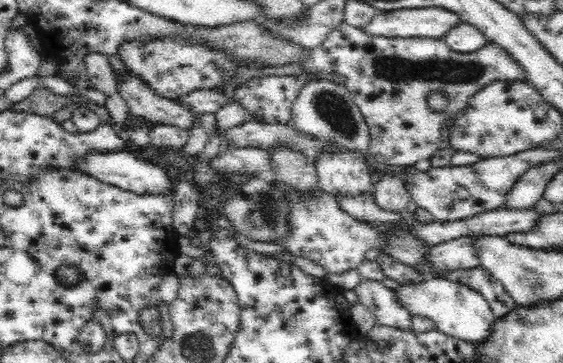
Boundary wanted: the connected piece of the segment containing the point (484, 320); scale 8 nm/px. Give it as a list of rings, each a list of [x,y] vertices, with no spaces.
[[[447,277],[426,278],[414,285],[399,285],[392,290],[397,302],[413,317],[428,318],[440,332],[452,338],[481,342],[489,336],[489,327],[495,318],[487,299],[477,290]]]

